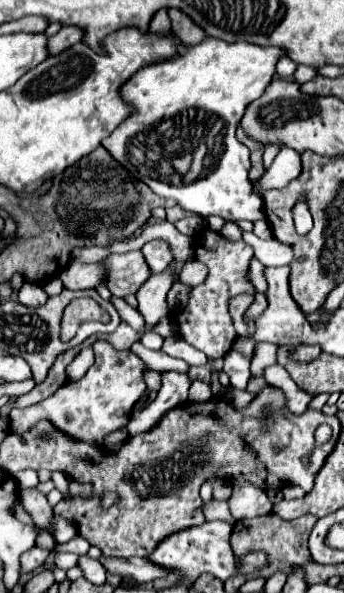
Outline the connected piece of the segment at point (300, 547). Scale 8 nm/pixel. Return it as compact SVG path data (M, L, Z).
M274 513L260 515L260 517L254 517L254 519L242 519L234 525L230 545L234 547L237 559L254 551L268 553L268 565L257 572L258 577L270 577L274 571L292 573L292 565L300 565L306 571L306 575L324 575L324 565L308 559L306 539L310 537L310 531L312 531L314 523L316 523L314 515L304 515L304 517L298 517L294 521L284 521Z

